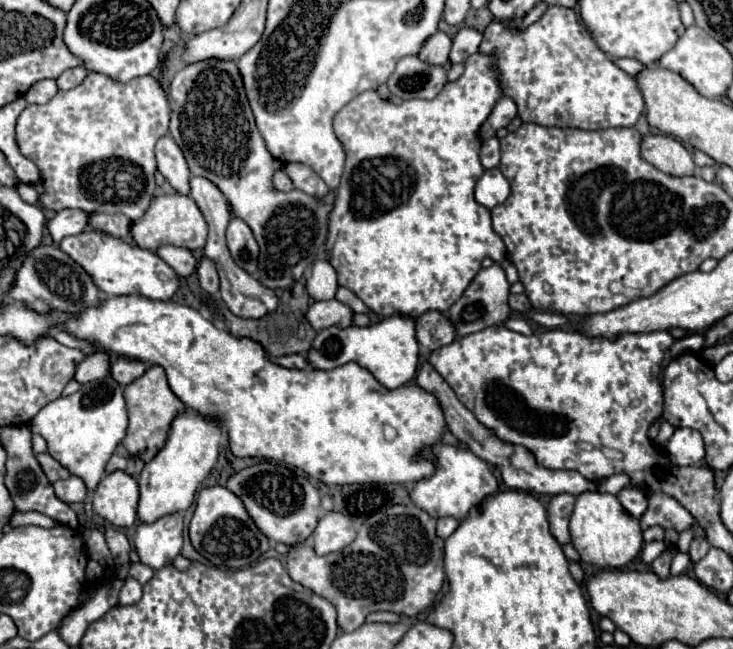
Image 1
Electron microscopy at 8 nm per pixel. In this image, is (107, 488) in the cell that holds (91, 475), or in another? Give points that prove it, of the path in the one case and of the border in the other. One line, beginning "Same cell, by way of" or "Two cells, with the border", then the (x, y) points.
Two cells, with the border (105, 474), (100, 483), (98, 483), (96, 492), (93, 494), (92, 505), (94, 511), (100, 517), (103, 517), (108, 522), (108, 525)

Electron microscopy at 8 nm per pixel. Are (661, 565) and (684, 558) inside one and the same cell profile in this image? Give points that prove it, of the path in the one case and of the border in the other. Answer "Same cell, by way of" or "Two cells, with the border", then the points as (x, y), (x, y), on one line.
Two cells, with the border (671, 574), (670, 565), (672, 559), (679, 552)

